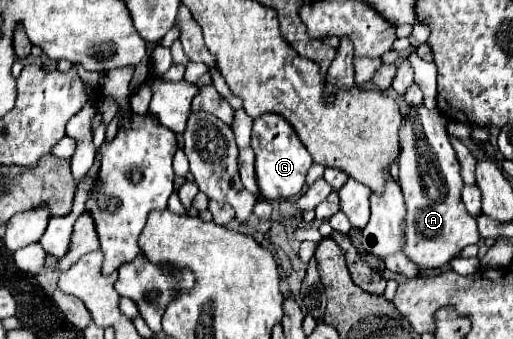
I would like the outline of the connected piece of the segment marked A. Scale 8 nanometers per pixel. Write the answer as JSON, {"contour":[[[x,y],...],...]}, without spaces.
{"contour":[[[421,103],[419,107],[411,107],[401,127],[397,167],[399,187],[407,205],[403,253],[421,269],[443,267],[467,245],[475,245],[481,239],[475,217],[461,201],[463,179],[459,175],[459,161],[451,147],[447,125],[449,119],[437,107],[427,109]]]}

